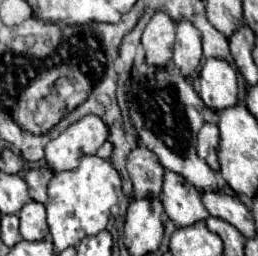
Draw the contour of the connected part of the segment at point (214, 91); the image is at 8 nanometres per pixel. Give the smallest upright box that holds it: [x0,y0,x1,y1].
[199,60,237,112]

